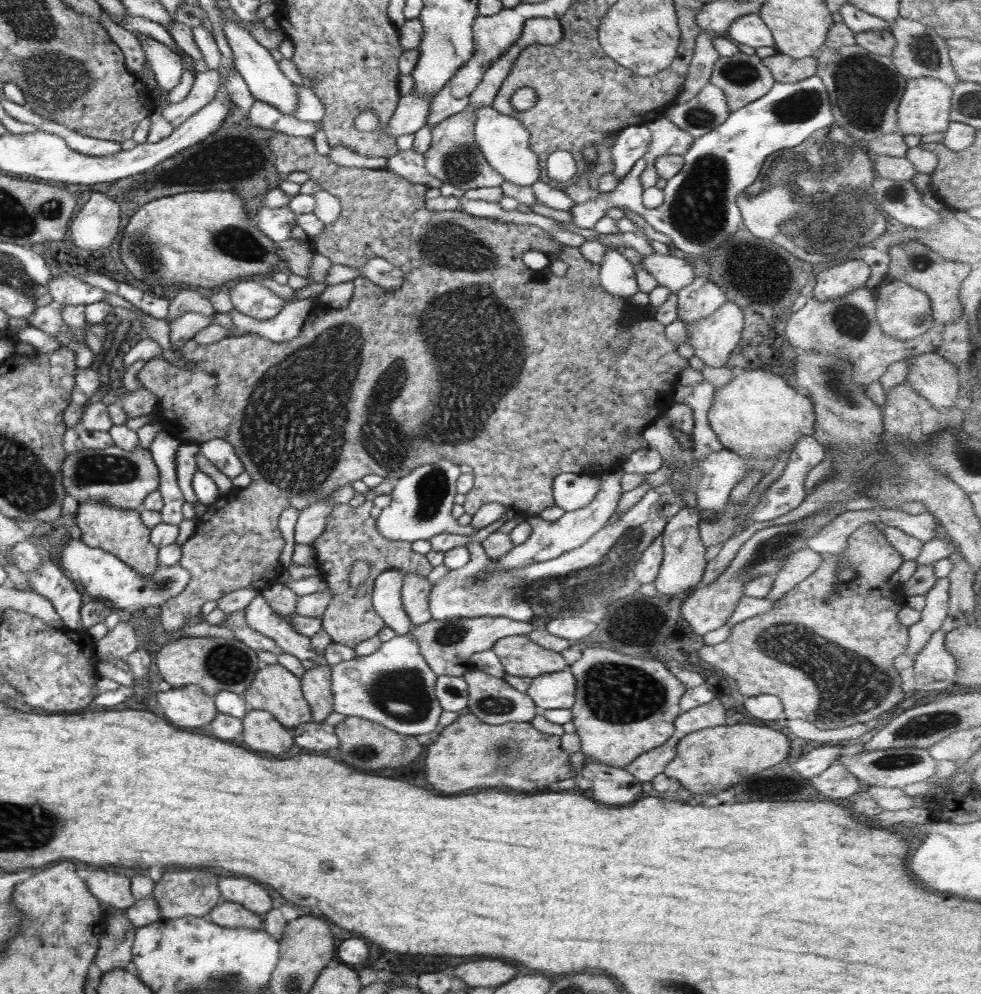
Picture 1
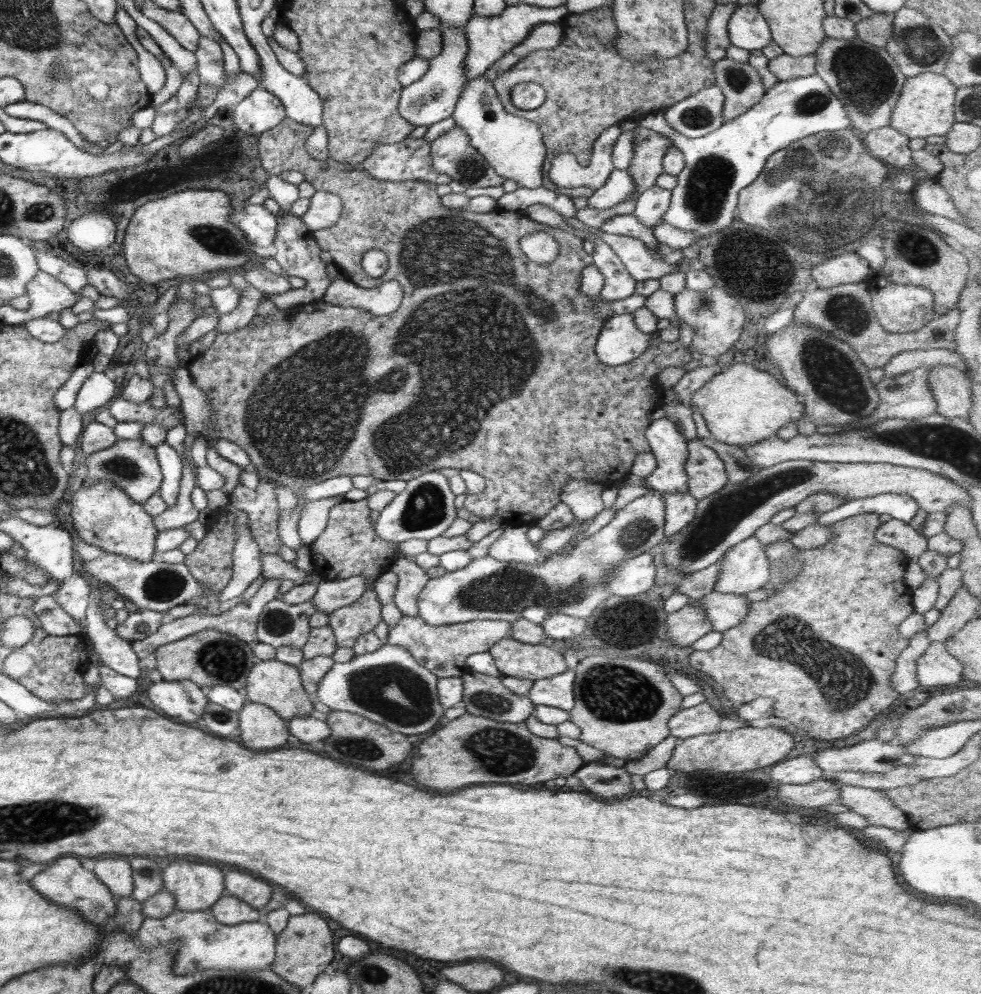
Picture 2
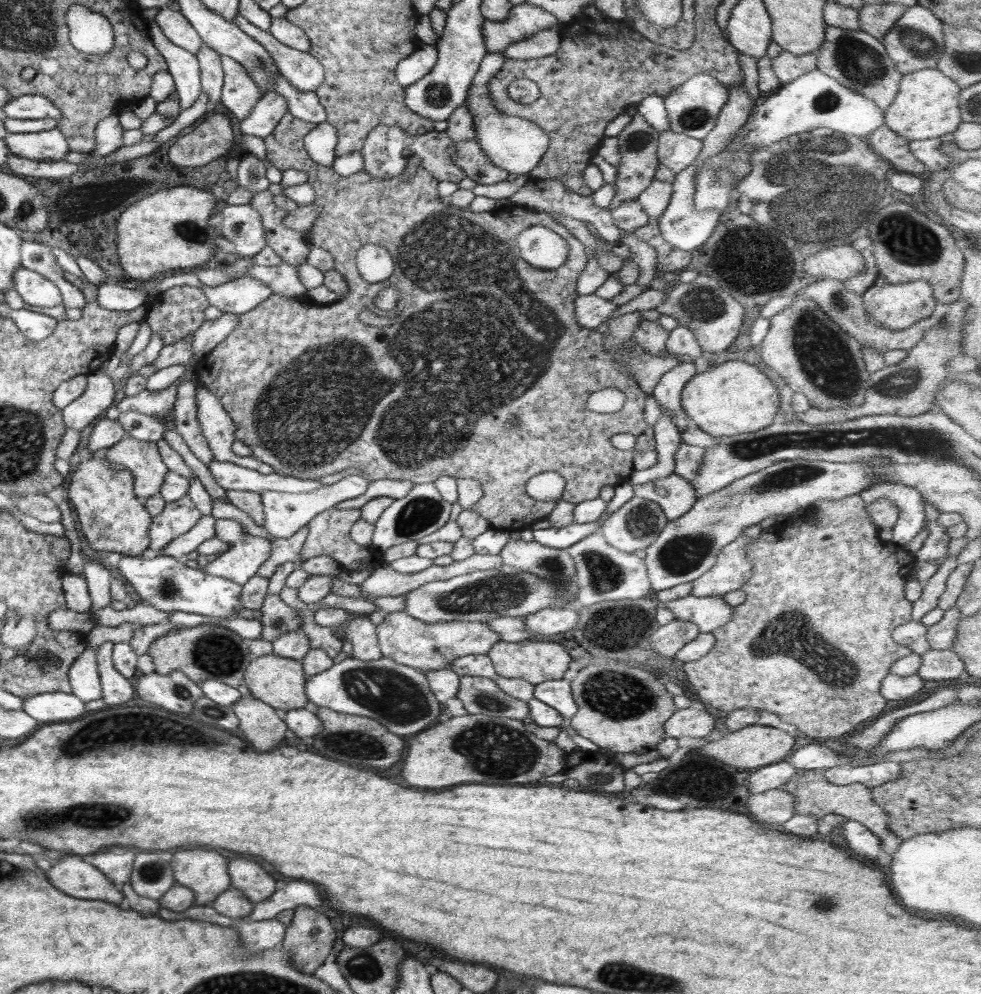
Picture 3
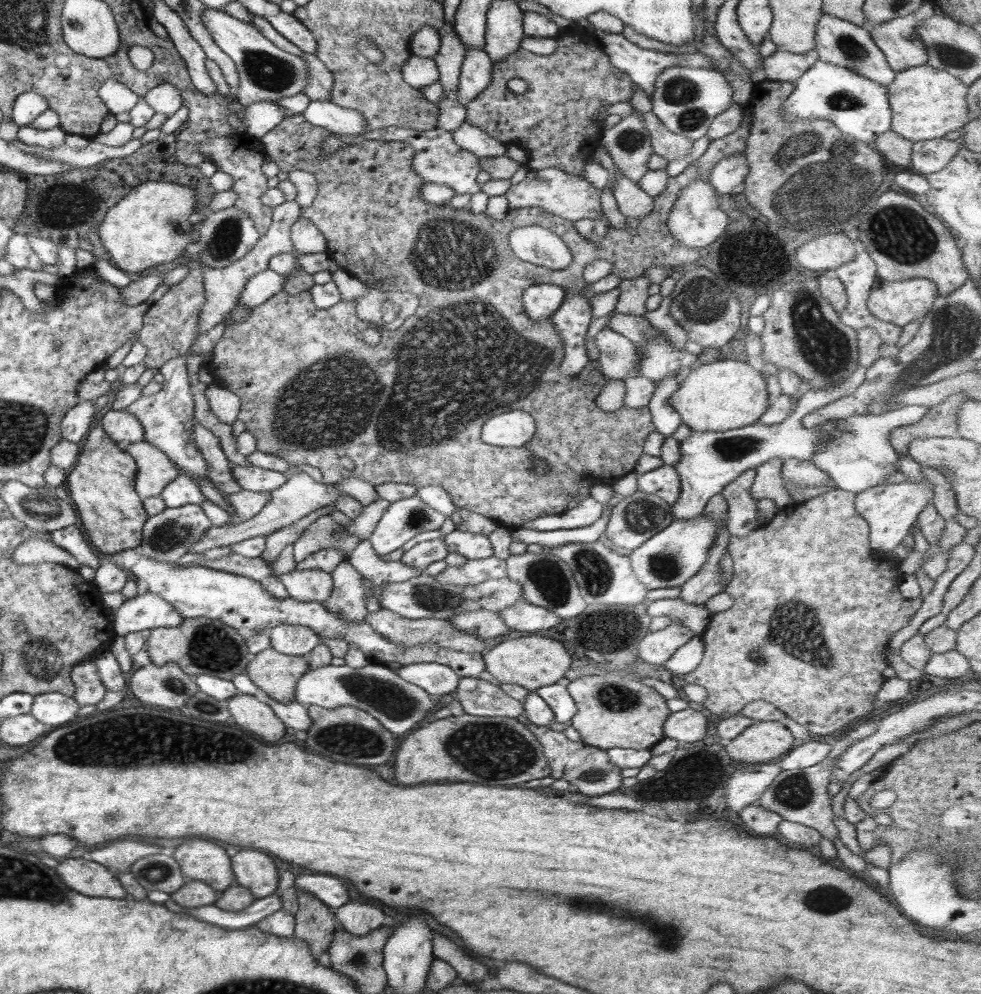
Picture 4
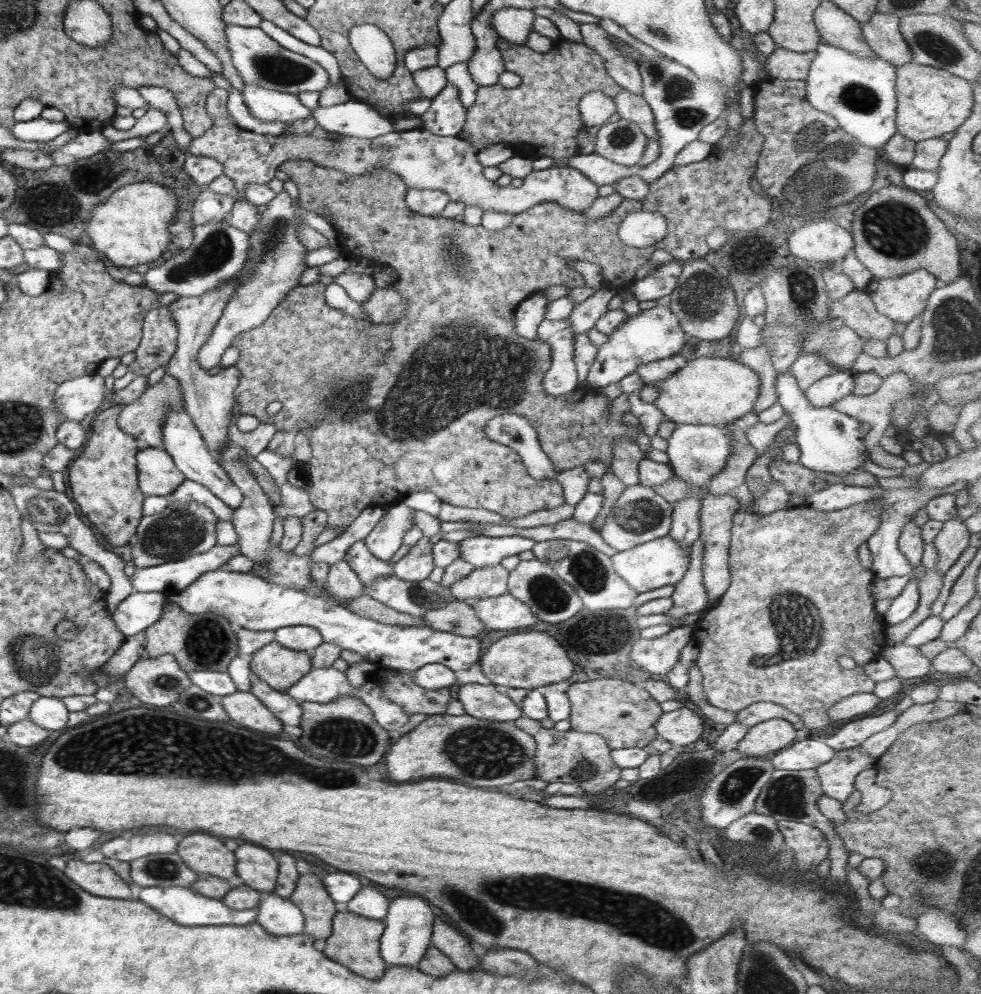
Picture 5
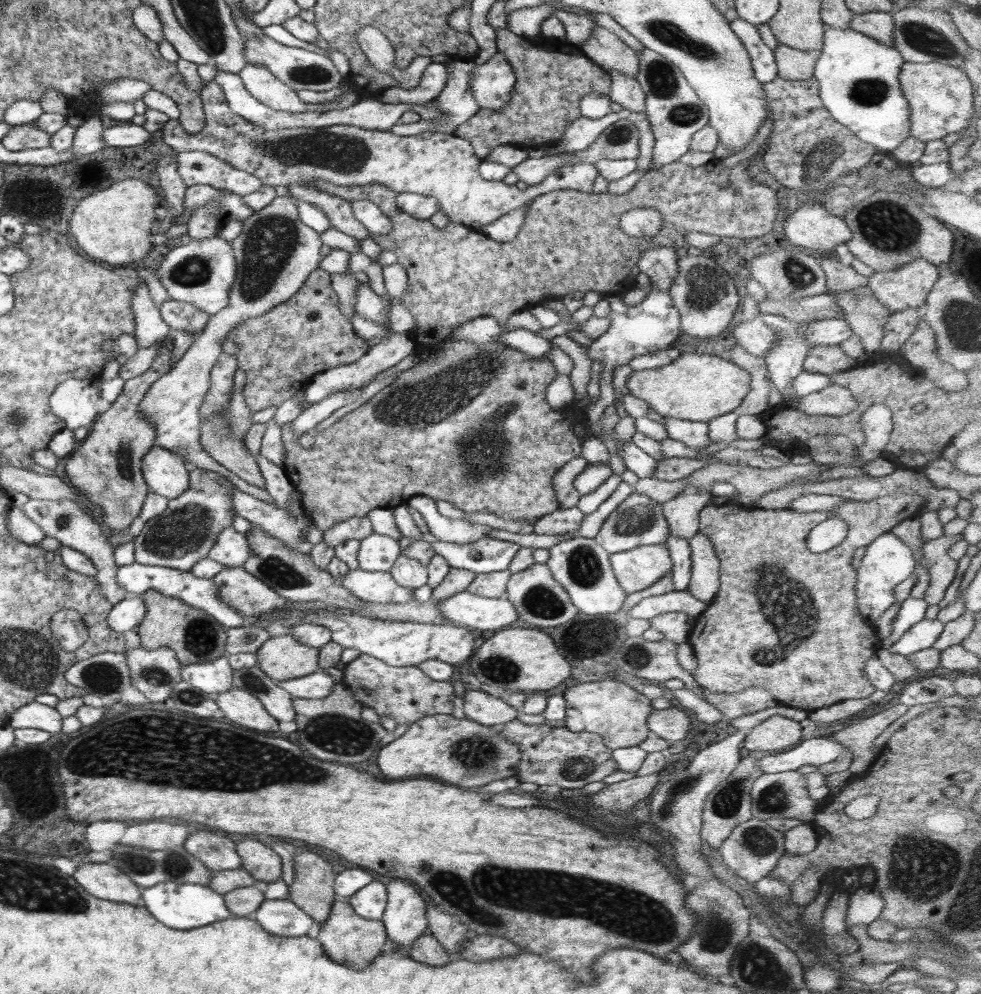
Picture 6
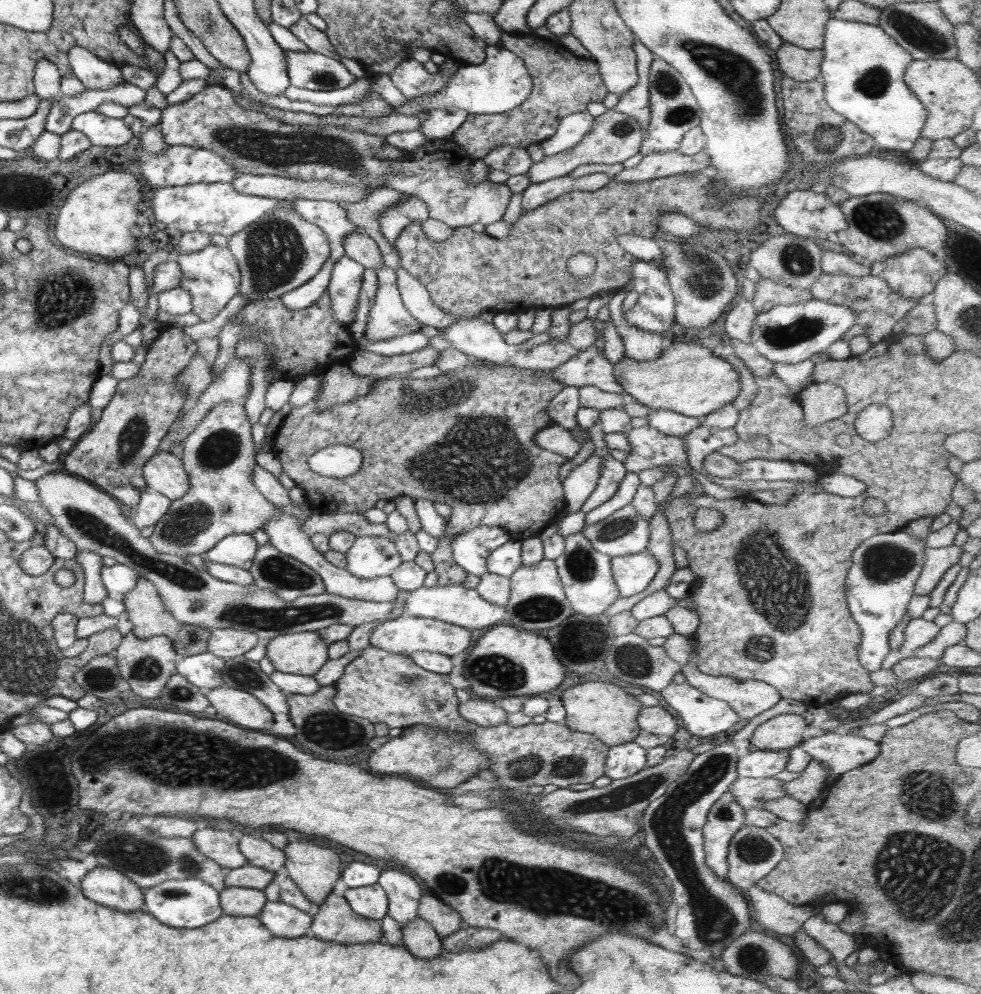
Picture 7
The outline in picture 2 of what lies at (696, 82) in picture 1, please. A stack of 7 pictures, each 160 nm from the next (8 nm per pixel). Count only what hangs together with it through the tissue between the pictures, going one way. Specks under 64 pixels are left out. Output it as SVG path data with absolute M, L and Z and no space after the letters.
M738 3L717 4L711 12L707 24L705 49L710 60L726 58L726 49L731 45L727 24Z

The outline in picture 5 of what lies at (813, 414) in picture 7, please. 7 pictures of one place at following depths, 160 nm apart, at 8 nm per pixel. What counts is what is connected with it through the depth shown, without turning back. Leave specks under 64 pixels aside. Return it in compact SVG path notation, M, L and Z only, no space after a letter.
M895 372L888 376L888 378L883 379L882 384L874 394L860 396L850 393L848 396L837 400L832 404L832 407L840 412L848 414L848 416L852 416L852 418L858 420L860 423L868 423L868 425L870 425L871 430L864 437L864 445L868 450L869 458L876 465L884 468L902 470L908 466L908 462L901 455L888 454L888 452L880 446L880 439L888 432L887 428L890 427L890 421L892 421L896 402L905 398L905 396L909 396L909 394L921 394L926 392L928 392L928 390L918 390L909 378L902 376L900 372Z

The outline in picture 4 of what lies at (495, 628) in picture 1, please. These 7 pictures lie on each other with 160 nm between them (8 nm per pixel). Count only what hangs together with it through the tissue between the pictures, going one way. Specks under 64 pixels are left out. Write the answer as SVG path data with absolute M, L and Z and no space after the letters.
M379 608L374 612L367 611L365 621L377 631L378 634L389 638L390 642L401 646L418 646L426 641L435 642L438 646L448 650L460 650L462 652L484 653L489 648L484 645L484 640L479 636L457 629L448 619L421 618L412 620L386 608Z

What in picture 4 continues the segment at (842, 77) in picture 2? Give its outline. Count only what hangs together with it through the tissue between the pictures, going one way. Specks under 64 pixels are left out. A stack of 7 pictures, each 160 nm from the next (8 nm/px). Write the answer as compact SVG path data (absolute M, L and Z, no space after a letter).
M822 13L815 28L815 51L822 62L849 68L852 72L866 77L880 86L888 86L894 81L897 72L890 68L885 54L876 46L869 29L856 26L846 19Z

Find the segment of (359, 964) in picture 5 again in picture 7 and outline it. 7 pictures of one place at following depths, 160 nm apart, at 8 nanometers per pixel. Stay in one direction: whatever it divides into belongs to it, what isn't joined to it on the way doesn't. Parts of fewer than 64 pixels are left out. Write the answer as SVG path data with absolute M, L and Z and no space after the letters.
M333 892L318 907L312 918L311 933L324 941L362 944L379 942L383 935L380 921L356 914L344 897Z

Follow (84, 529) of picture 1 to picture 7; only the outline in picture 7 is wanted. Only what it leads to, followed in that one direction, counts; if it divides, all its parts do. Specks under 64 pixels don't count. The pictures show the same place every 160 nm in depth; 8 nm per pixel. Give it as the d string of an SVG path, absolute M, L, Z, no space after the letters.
M162 325L158 339L149 346L137 376L119 381L100 420L75 442L64 462L70 475L76 474L100 487L122 506L126 504L133 510L142 493L148 490L143 466L156 454L162 438L178 425L185 408L187 393L184 384L177 384L177 376L197 354L197 344L182 328L173 326Z

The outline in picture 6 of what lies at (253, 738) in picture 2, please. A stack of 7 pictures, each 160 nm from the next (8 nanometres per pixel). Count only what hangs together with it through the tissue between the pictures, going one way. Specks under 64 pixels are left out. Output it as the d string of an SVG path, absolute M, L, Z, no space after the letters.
M233 686L217 696L216 704L228 720L258 732L278 730L279 721L268 714L264 705L253 694Z

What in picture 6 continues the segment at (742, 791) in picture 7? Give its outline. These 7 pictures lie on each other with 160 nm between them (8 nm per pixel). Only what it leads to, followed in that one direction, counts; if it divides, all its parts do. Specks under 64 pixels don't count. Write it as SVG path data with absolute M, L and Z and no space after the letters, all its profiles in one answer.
M796 770L776 772L776 774L762 774L754 781L750 791L751 811L754 818L795 818L803 823L815 820L819 811L816 800L812 800L807 790L807 780Z

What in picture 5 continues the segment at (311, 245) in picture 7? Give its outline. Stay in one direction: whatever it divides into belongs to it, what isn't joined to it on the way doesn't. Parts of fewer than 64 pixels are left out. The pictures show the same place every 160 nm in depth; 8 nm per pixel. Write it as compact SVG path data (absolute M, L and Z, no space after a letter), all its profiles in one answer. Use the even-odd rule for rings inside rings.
M282 188L278 194L257 215L261 220L255 230L249 233L249 251L245 265L237 272L238 289L222 312L222 317L216 322L216 327L210 334L210 339L204 343L197 362L205 371L220 365L222 355L232 345L235 336L261 326L276 309L290 290L300 284L301 274L308 267L305 263L307 248L298 240L296 208L293 198ZM166 373L166 376L164 375L164 378L162 377L162 380L160 379L154 383L154 386L147 387L147 390L142 393L140 398L131 402L131 404L123 406L121 409L122 412L120 412L120 418L118 418L120 428L122 428L122 431L126 434L131 434L134 438L137 438L140 443L140 448L161 448L162 424L164 424L166 416L168 416L170 412L186 410L178 379L168 373Z

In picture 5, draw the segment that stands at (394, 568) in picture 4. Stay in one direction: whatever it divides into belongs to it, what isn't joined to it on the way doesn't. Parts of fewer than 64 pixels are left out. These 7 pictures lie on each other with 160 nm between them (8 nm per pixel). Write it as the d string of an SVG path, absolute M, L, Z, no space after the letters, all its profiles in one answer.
M364 541L354 542L348 549L344 561L356 572L362 584L372 584L375 578L393 574L393 566L374 558Z

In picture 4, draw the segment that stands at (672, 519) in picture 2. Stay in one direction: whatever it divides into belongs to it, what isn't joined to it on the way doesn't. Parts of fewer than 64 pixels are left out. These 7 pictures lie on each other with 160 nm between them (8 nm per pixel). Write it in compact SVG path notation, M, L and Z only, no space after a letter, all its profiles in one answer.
M663 464L660 468L639 475L637 490L659 496L660 499L665 500L672 507L680 496L680 481L676 469L668 464Z

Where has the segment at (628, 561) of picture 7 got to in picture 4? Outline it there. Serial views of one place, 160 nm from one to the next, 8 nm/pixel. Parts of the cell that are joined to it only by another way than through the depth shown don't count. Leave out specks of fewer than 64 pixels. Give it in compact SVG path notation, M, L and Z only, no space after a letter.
M702 513L692 520L674 519L664 530L628 554L636 578L647 588L680 587L706 563L708 551L721 530L721 522Z

